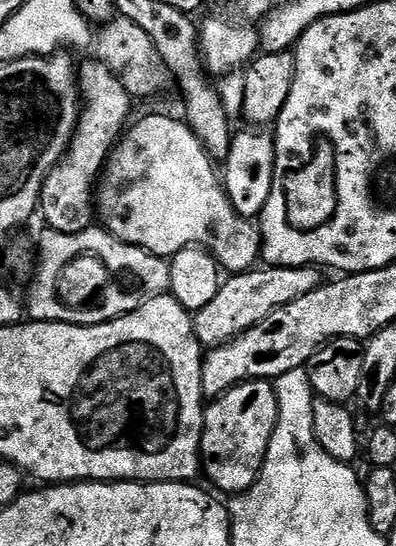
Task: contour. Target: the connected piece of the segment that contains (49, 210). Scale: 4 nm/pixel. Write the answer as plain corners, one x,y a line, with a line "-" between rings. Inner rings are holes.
91,61
84,67
81,65
78,70
78,94
82,105
78,110
76,131
72,133
59,165
46,176
40,189
38,214
39,217
44,217
44,222
52,229
53,235
81,234
93,225
94,191
97,189
98,179
112,147
120,141
126,129
128,109
134,106
133,99
124,91
120,79
100,65
99,61

